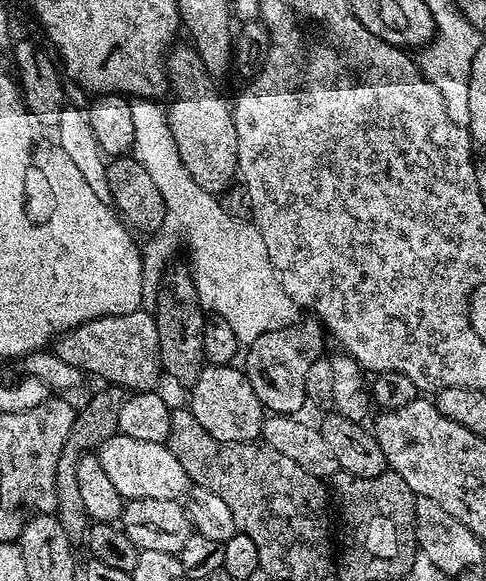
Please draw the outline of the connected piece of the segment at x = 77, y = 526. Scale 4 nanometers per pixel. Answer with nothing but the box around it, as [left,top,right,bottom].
[55,385,127,543]

